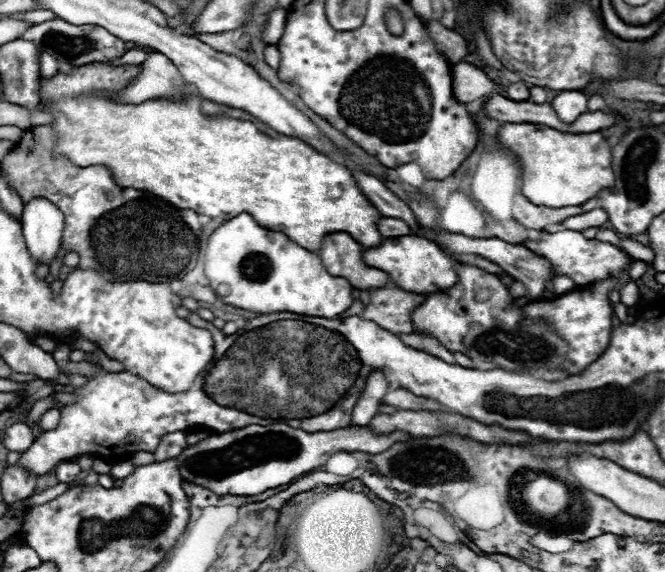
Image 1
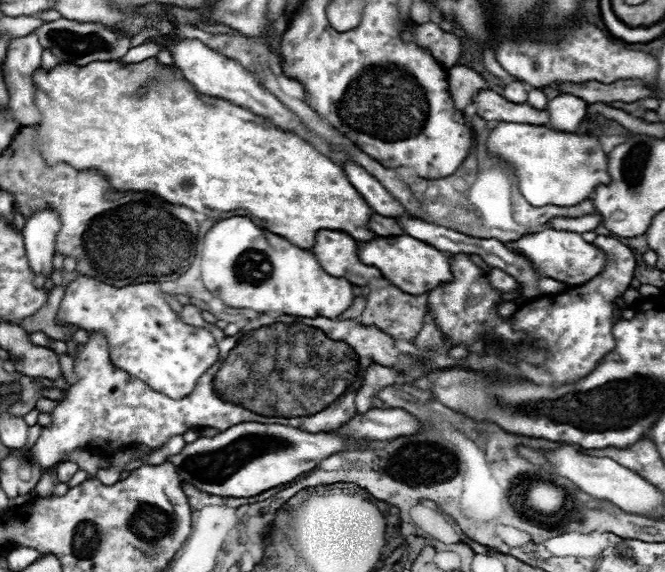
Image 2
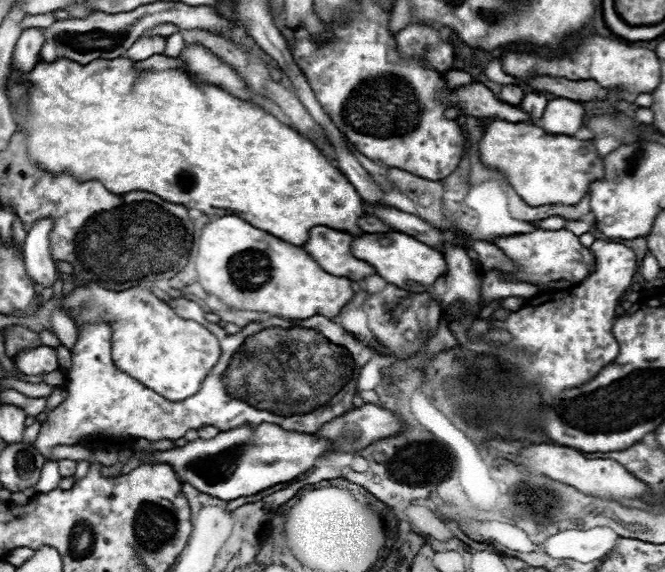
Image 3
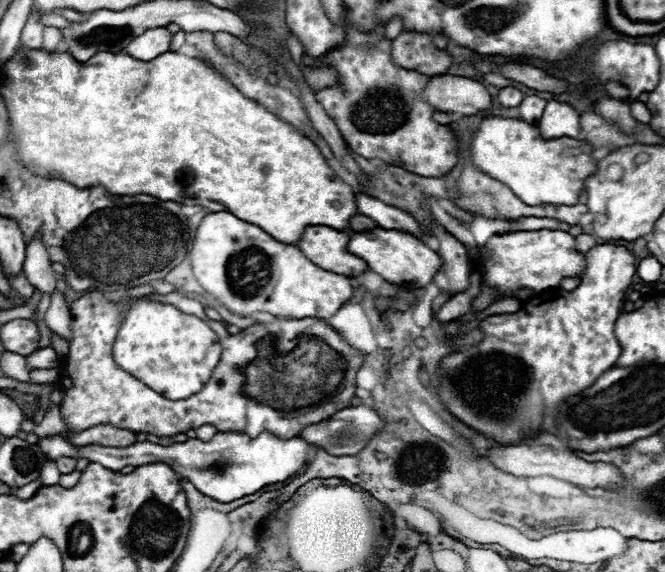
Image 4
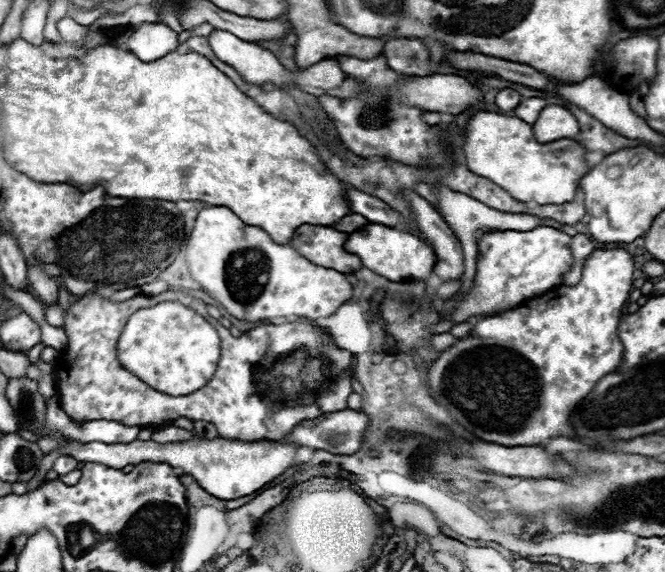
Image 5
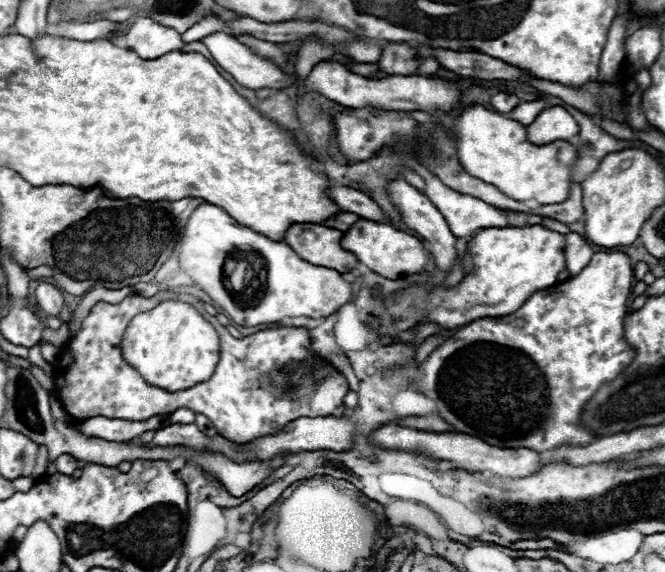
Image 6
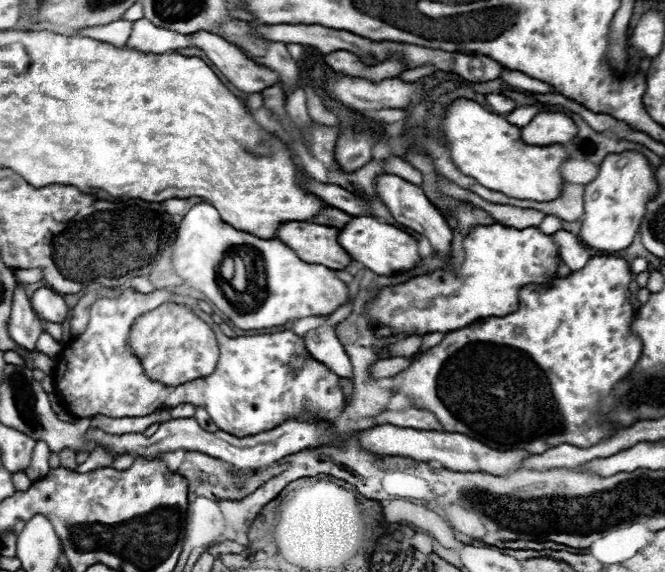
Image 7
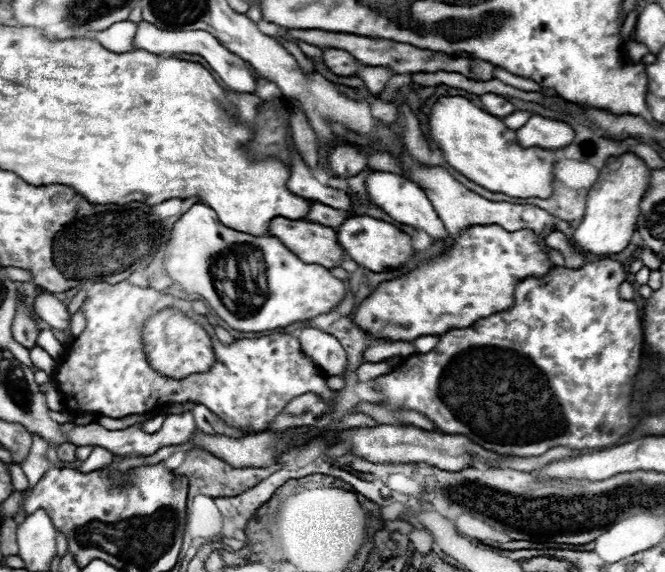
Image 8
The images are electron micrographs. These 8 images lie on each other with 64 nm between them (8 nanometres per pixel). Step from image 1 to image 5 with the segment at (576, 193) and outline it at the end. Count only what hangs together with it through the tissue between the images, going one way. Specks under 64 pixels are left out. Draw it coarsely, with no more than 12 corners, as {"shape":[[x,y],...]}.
{"shape":[[494,112],[468,122],[474,174],[520,202],[572,202],[590,170],[576,140],[534,142]]}

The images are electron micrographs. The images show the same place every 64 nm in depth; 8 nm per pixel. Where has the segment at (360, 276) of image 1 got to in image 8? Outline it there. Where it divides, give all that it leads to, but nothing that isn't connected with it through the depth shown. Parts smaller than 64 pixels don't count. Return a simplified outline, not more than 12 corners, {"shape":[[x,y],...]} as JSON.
{"shape":[[274,218],[270,234],[306,264],[336,268],[346,254],[328,226]]}

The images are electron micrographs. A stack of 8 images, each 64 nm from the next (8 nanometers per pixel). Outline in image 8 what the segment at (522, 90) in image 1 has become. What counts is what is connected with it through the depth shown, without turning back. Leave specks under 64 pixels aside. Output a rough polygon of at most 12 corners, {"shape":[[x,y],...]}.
{"shape":[[482,94],[486,112],[504,118],[514,112],[514,104],[498,94]]}

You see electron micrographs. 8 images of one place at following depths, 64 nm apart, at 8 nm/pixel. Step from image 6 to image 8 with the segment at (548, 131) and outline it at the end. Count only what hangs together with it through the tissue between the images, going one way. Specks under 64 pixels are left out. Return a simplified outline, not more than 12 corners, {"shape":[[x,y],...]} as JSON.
{"shape":[[534,114],[516,130],[524,148],[556,150],[574,140],[562,120]]}

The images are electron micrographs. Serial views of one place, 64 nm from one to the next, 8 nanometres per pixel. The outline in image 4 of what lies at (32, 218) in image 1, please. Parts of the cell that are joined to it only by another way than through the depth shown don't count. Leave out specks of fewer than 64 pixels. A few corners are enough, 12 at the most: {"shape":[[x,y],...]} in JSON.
{"shape":[[40,234],[26,246],[24,274],[42,294],[56,290]]}

